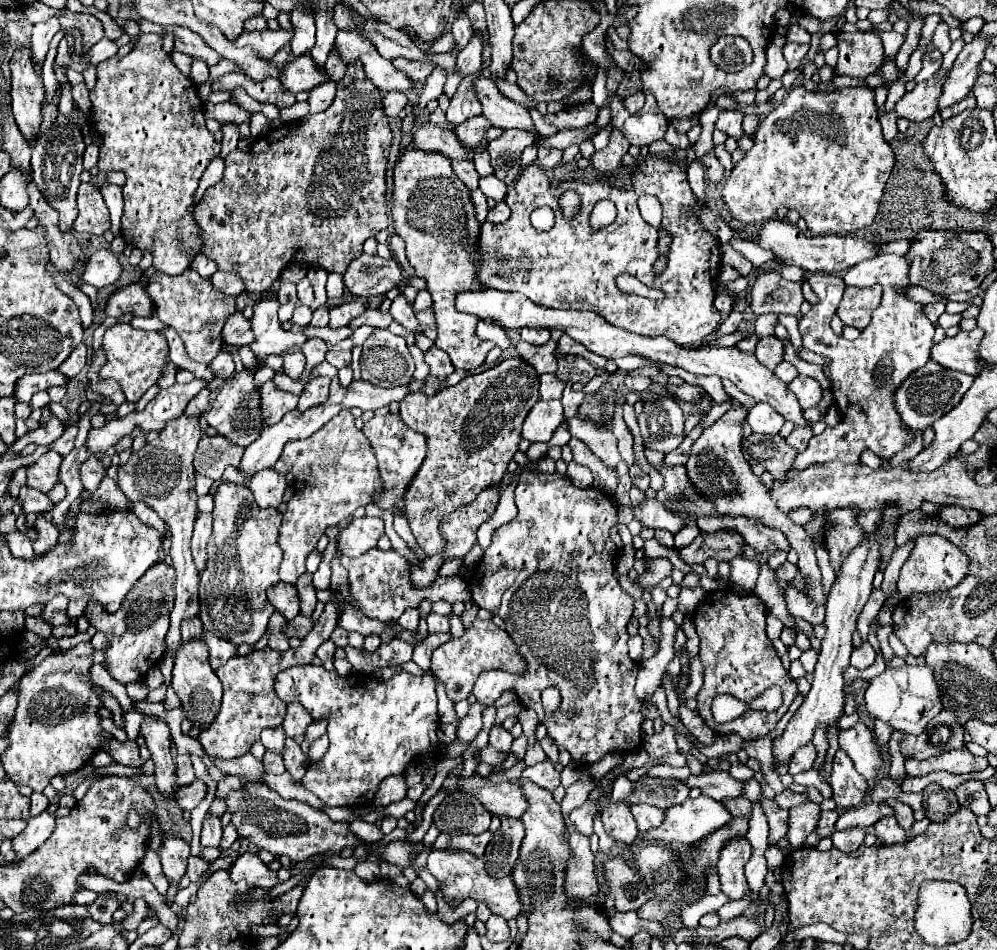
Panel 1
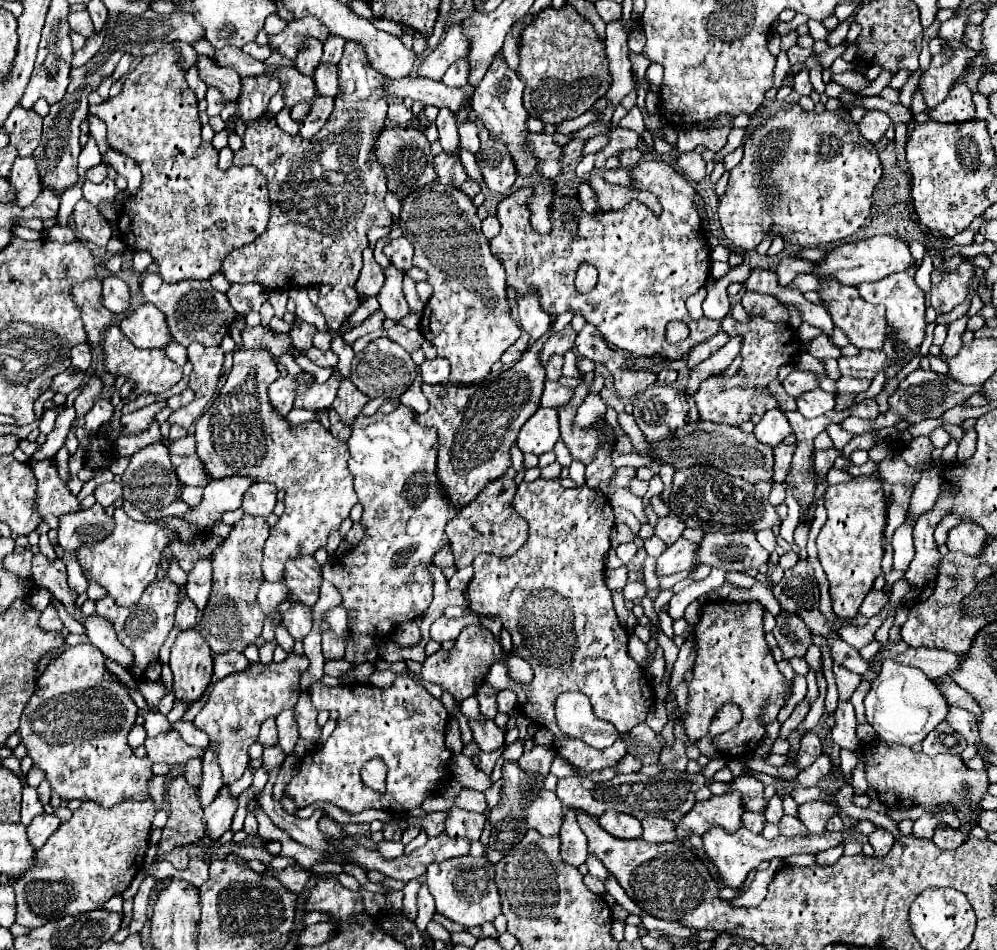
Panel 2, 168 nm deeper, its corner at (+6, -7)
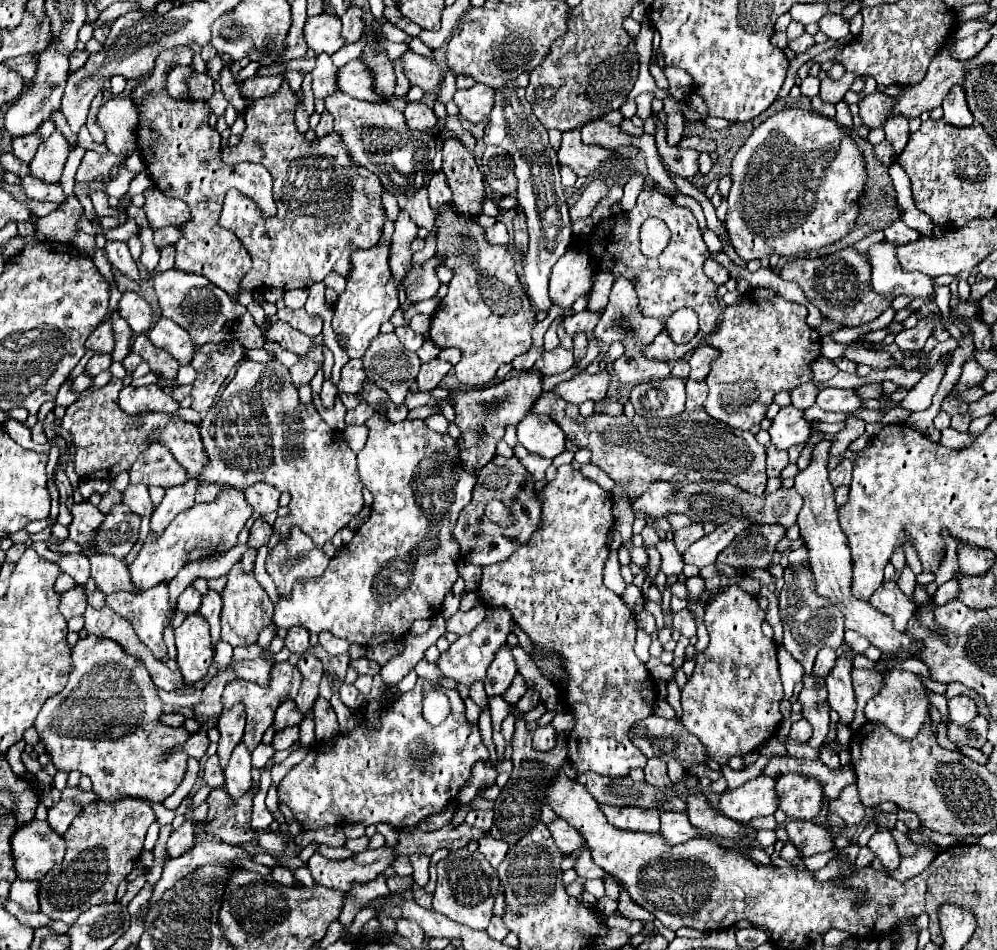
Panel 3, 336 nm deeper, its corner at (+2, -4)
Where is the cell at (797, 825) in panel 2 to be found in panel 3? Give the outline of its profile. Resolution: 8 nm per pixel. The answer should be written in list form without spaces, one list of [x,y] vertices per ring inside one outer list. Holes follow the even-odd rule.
[[[790,821],[784,827],[788,831],[790,841],[800,849],[802,857],[810,857],[816,853],[832,851],[834,839],[826,831],[826,827],[812,821]]]

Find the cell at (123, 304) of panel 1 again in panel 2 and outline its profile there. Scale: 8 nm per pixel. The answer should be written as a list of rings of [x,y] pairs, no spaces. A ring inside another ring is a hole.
[[[150,302],[128,312],[118,328],[138,348],[164,348],[172,340],[164,314]]]

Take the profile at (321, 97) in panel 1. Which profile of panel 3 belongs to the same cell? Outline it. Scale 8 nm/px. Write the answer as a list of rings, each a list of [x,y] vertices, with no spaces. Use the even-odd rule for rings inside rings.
[[[324,111],[324,113],[322,113],[322,119],[320,119],[318,127],[316,127],[316,135],[318,135],[318,137],[324,137],[324,135],[328,135],[328,133],[332,133],[332,115],[330,115],[328,111]]]

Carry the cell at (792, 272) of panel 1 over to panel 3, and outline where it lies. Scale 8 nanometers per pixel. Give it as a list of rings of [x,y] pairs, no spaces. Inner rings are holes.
[[[880,241],[868,249],[868,261],[872,265],[872,287],[882,295],[932,295],[932,279],[924,273],[904,273],[892,243]]]

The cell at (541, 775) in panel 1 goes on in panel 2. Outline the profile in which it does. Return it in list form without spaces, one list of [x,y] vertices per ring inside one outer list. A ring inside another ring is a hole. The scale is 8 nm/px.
[[[534,746],[528,754],[522,754],[518,766],[528,774],[548,776],[552,760],[554,760],[554,750],[550,746]]]

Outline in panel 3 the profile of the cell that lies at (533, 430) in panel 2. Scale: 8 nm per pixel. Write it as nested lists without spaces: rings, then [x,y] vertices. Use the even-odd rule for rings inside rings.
[[[528,413],[518,423],[518,441],[536,455],[554,459],[566,449],[566,435],[548,415]]]

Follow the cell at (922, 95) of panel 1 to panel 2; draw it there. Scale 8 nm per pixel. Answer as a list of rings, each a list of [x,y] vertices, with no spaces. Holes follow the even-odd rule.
[[[952,48],[948,54],[940,52],[932,56],[930,68],[922,72],[918,82],[918,88],[924,94],[924,102],[928,110],[936,108],[948,96],[956,78],[964,74],[968,60],[974,56],[976,52],[970,48]]]

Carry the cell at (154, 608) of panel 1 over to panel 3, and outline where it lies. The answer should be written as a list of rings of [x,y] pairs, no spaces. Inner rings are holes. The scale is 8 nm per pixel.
[[[160,583],[148,591],[138,591],[138,593],[126,593],[126,591],[118,591],[118,593],[110,593],[106,597],[106,607],[110,607],[116,615],[124,617],[128,623],[132,623],[138,639],[152,651],[152,655],[156,655],[156,659],[162,659],[166,655],[166,643],[162,639],[162,631],[168,625],[170,617],[170,605],[168,605],[168,585]]]

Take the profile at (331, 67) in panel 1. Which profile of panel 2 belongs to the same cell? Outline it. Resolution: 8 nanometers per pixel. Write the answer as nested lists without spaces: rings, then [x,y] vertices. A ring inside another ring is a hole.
[[[328,36],[324,42],[324,54],[322,54],[322,62],[328,64],[338,64],[342,58],[342,48],[344,48],[346,40],[340,36]]]

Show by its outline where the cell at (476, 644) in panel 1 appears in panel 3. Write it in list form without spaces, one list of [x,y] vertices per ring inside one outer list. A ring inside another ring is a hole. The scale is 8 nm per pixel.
[[[486,607],[484,621],[472,633],[458,637],[458,641],[450,645],[448,653],[440,655],[440,659],[438,659],[436,665],[440,667],[440,671],[446,677],[454,679],[456,683],[470,685],[476,679],[484,679],[486,677],[486,669],[492,663],[492,659],[494,659],[500,643],[506,643],[508,635],[514,631],[514,627],[516,627],[516,623],[514,623],[512,613],[508,609],[504,609],[504,607]]]

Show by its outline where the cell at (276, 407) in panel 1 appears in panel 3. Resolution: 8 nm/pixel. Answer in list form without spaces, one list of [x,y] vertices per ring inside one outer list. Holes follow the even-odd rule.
[[[302,357],[302,361],[298,361],[296,365],[290,367],[292,383],[294,383],[296,387],[300,387],[300,385],[312,381],[312,377],[316,375],[316,371],[318,371],[320,367],[322,367],[322,365],[320,365],[318,361],[314,361],[314,359],[310,359],[310,357]]]

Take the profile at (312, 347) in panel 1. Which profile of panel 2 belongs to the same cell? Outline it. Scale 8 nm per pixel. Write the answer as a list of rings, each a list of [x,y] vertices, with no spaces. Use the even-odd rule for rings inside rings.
[[[302,322],[300,326],[294,326],[294,328],[292,328],[290,336],[292,336],[294,346],[304,351],[308,350],[308,348],[312,346],[312,338],[314,338],[314,334],[316,334],[316,332],[318,332],[318,330],[316,330],[316,326]]]

